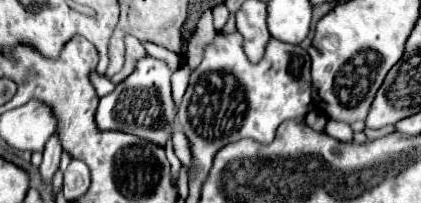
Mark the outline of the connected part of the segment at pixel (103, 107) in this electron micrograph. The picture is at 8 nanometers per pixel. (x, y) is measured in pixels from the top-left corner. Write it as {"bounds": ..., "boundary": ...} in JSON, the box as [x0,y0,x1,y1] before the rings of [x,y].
{"bounds":[96,56,176,148],"boundary":[[[152,56],[140,58],[136,62],[134,72],[126,80],[118,82],[110,94],[100,98],[96,110],[98,128],[122,130],[126,134],[134,134],[164,148],[174,134],[174,120],[176,120],[176,104],[172,100],[172,86],[170,86],[172,74],[174,70],[164,60]]]}

